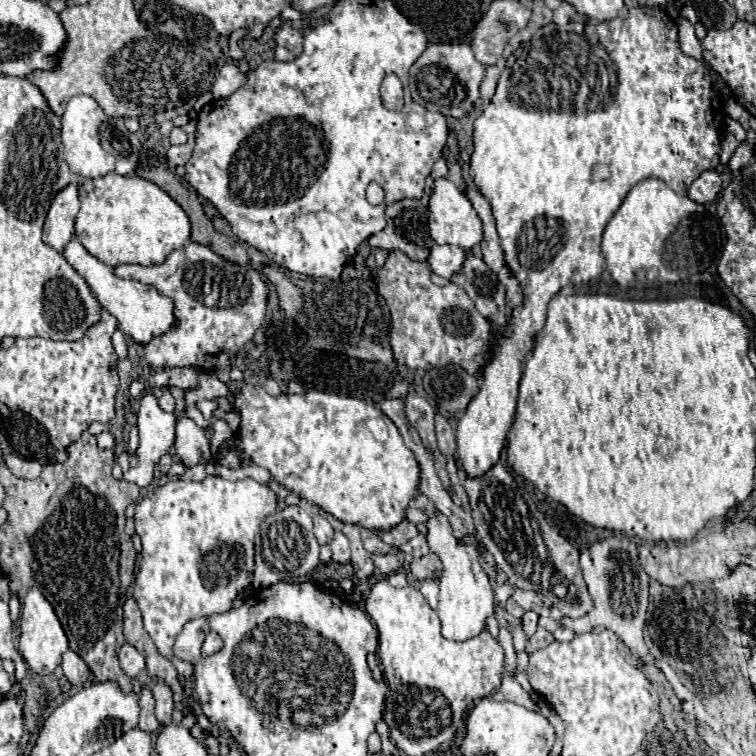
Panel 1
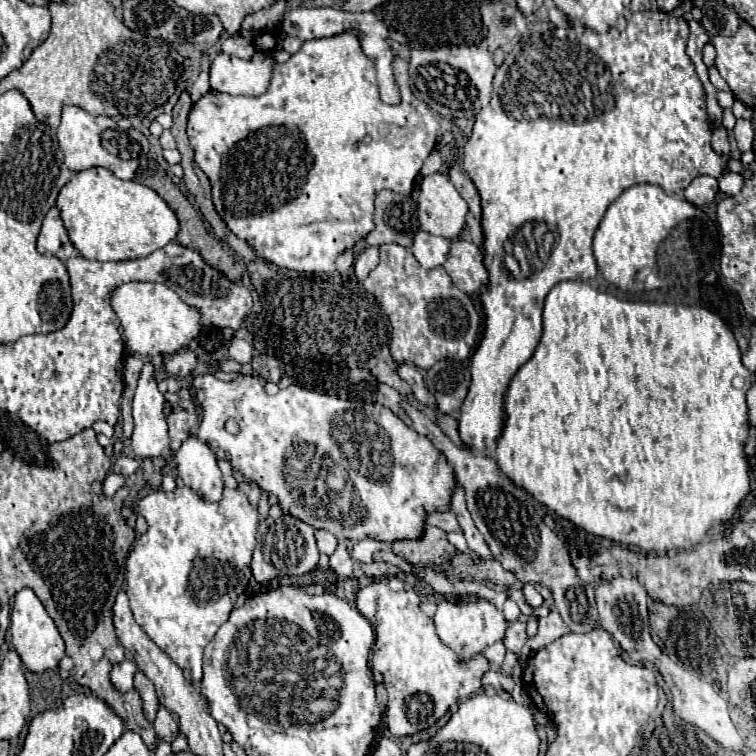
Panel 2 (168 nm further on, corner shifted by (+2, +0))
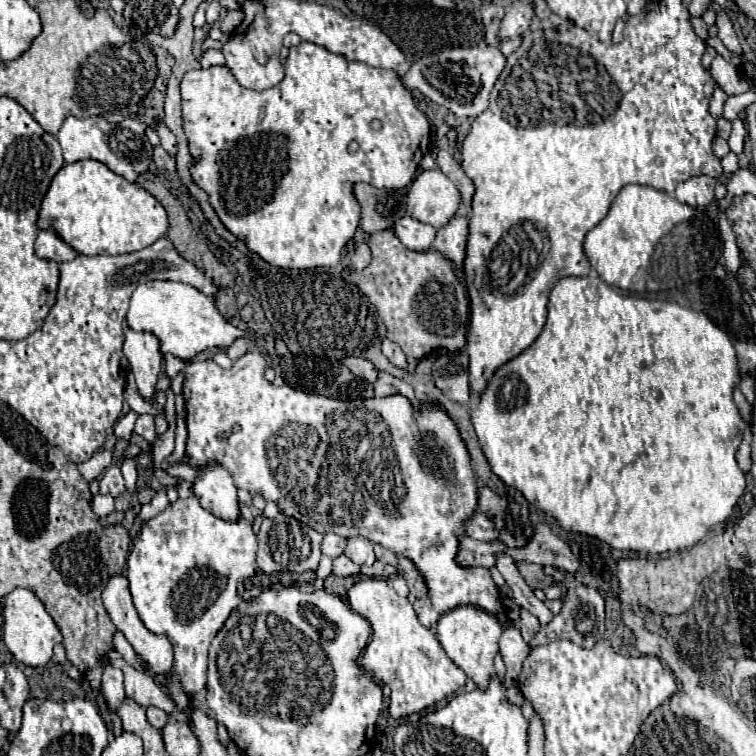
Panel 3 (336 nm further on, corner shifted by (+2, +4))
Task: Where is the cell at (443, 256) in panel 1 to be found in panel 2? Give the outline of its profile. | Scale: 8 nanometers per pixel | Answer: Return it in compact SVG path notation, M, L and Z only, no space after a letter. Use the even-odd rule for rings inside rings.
M424 230L416 232L416 238L412 240L410 246L414 258L420 262L422 268L430 270L436 266L442 266L448 252L450 252L450 240L442 238L442 236L432 236Z

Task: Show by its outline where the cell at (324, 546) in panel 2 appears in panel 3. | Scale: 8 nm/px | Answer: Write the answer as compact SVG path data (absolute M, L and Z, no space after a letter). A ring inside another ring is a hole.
M332 532L324 534L324 540L322 540L322 554L324 556L336 558L336 556L340 556L344 552L344 548L346 548L346 540L342 536L332 534Z

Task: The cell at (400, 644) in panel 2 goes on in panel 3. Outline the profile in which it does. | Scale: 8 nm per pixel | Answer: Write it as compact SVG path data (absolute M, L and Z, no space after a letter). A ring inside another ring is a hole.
M378 578L356 582L348 590L348 602L352 610L364 616L372 624L372 642L368 642L364 656L360 658L364 670L378 682L390 686L390 716L406 718L424 708L434 706L438 700L454 696L464 688L468 676L460 670L444 652L436 634L422 626L408 598L400 598L396 590Z

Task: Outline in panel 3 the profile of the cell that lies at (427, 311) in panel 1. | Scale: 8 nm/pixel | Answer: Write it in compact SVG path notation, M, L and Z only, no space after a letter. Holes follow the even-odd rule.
M382 230L370 236L368 246L372 250L372 262L362 272L348 272L350 280L360 286L360 290L368 296L368 300L376 306L380 318L386 324L388 340L396 342L404 354L412 360L426 358L436 348L446 348L448 352L462 350L466 346L466 328L468 328L468 312L470 302L464 286L456 278L452 264L440 254L428 250L424 254L408 250L394 234L394 230Z

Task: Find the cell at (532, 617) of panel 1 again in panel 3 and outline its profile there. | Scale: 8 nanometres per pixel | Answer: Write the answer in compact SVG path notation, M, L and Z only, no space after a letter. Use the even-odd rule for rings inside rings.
M510 626L500 636L500 654L504 656L506 674L504 674L504 688L512 688L518 684L518 676L524 664L524 658L528 656L530 646L522 640L522 634L516 626Z

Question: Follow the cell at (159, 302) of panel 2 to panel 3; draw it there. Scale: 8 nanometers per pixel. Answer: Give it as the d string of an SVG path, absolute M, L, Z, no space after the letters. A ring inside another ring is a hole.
M152 280L140 284L130 298L126 320L134 332L154 334L160 340L162 354L172 354L182 360L190 360L206 348L226 348L244 334L220 316L212 298L182 282Z

